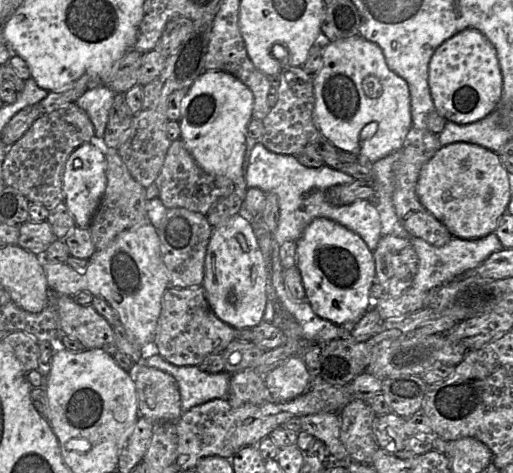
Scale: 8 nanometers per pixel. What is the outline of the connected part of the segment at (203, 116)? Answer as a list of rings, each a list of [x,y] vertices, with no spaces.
[[[220,70],[204,73],[188,89],[181,102],[180,139],[196,163],[207,173],[229,178],[236,186],[238,195],[247,190],[244,160],[247,147],[247,127],[253,118],[254,96],[251,90],[234,75]]]

